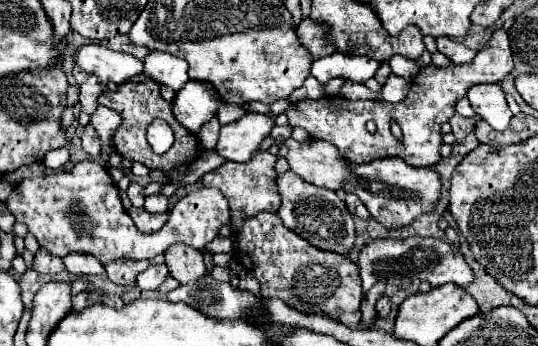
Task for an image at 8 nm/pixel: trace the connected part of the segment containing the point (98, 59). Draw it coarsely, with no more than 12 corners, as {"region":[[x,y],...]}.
{"region":[[99,44],[73,52],[81,70],[99,78],[101,93],[109,80],[121,84],[143,72],[135,56]]}

